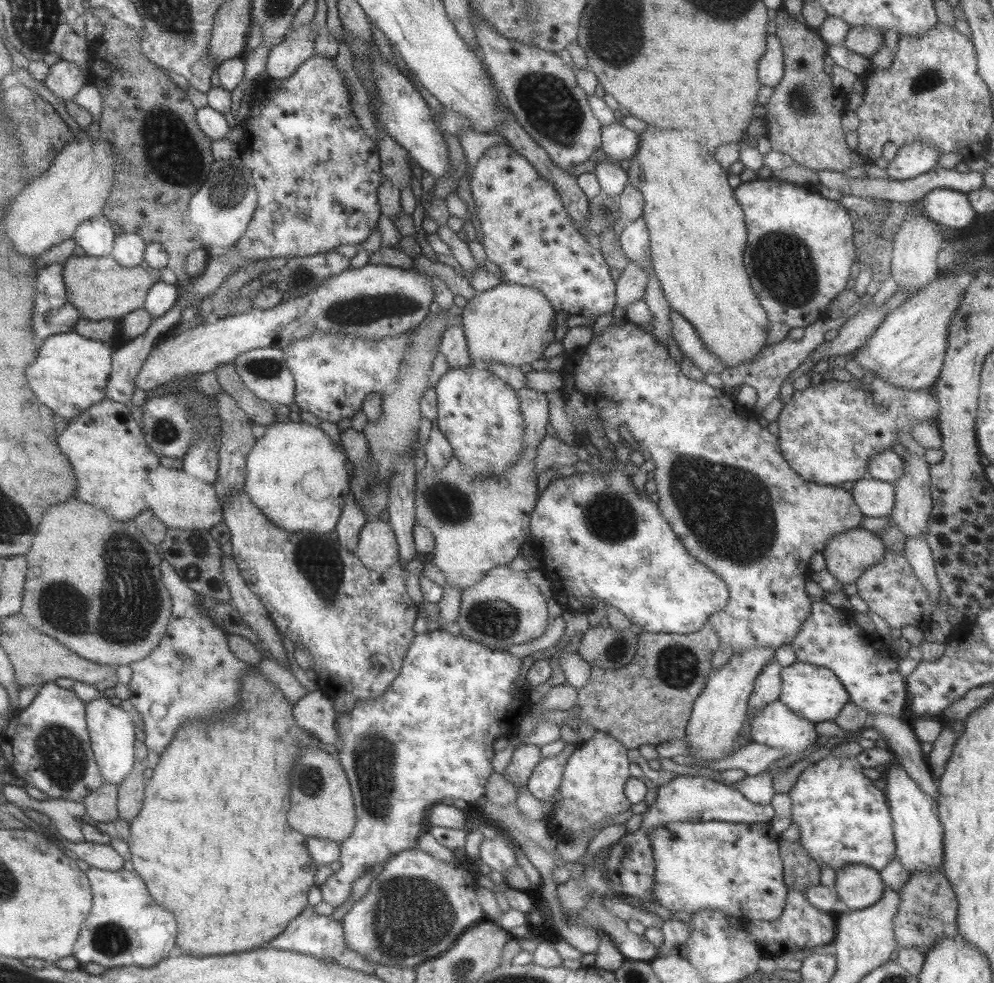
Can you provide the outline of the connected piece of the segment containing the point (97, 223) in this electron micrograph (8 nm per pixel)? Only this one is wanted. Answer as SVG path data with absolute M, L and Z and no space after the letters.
M100 217L85 220L75 228L71 238L77 246L77 252L101 257L109 254L113 246L113 225Z

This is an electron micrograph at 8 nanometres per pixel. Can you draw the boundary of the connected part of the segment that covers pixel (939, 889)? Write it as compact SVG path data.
M937 868L935 873L910 874L910 878L900 889L899 907L893 920L897 949L915 948L924 955L929 948L935 946L939 938L951 938L958 933L956 896L942 870L943 868Z

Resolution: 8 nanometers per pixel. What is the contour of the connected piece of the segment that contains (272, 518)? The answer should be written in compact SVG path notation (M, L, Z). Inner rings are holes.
M275 422L267 425L262 437L255 441L247 453L245 463L245 494L253 506L275 526L289 532L308 530L327 536L337 526L345 499L350 496L350 476L345 468L345 452L319 427L305 422Z

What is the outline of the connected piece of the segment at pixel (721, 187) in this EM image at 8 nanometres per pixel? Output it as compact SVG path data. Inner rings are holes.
M649 128L647 132L637 135L639 135L637 150L635 150L635 154L633 154L631 158L626 160L624 165L628 183L636 189L639 189L639 192L643 195L642 217L648 230L651 250L650 266L652 267L655 279L658 281L661 293L669 304L669 307L673 311L678 312L686 322L691 324L691 327L695 330L703 346L705 346L723 366L729 368L729 366L747 364L747 362L753 360L766 345L768 318L767 315L765 315L765 310L759 305L758 299L749 286L749 278L747 278L745 268L743 268L743 262L741 262L741 254L743 254L746 244L745 240L747 240L746 224L744 223L744 212L739 206L739 203L735 200L734 189L727 185L727 171L723 170L723 168L717 164L714 155L707 149L701 148L697 142L687 142L687 140L683 140L683 138L679 136L679 132L675 132L675 130L671 130L671 132L659 132L657 128Z

